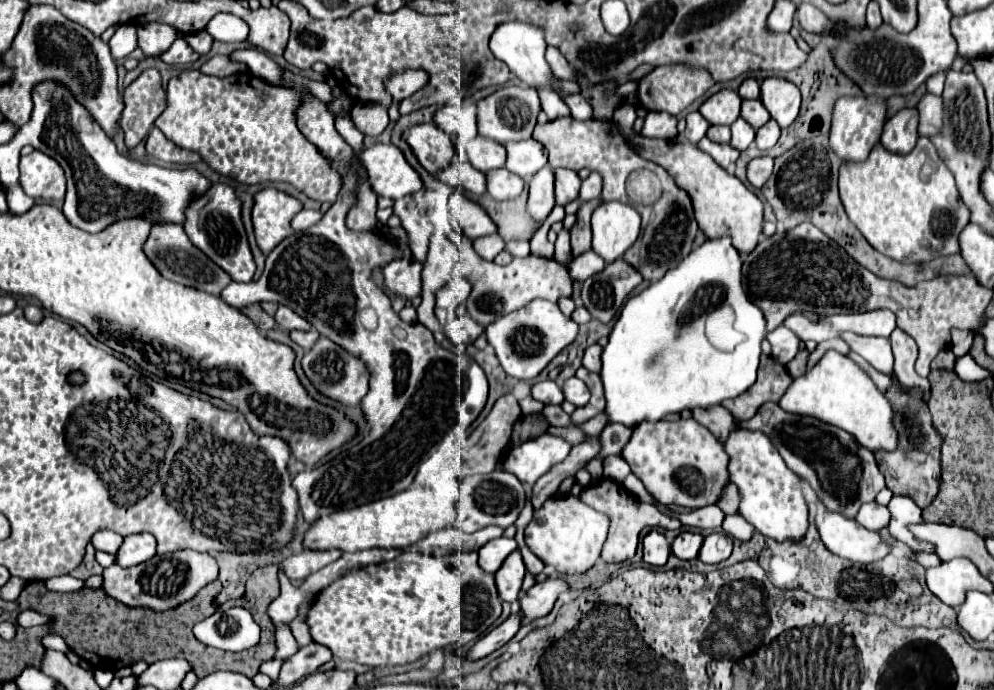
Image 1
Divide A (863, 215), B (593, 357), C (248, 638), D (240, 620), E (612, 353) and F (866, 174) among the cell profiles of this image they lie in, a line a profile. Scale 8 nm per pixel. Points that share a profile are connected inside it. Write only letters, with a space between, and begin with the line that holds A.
A F
B
C D
E

